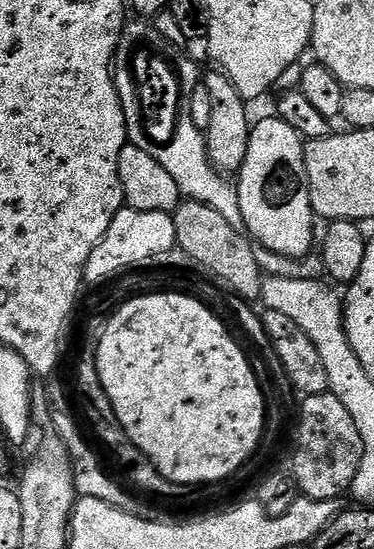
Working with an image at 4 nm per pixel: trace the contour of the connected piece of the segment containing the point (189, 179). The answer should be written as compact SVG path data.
M183 121L183 131L179 131L179 143L175 147L155 147L153 157L161 161L161 165L177 181L177 189L184 200L192 199L198 203L209 205L209 209L217 209L225 221L236 231L246 234L247 226L241 212L239 189L234 182L231 183L224 172L217 170L212 165L210 156L207 155L207 140L204 132L197 125Z

